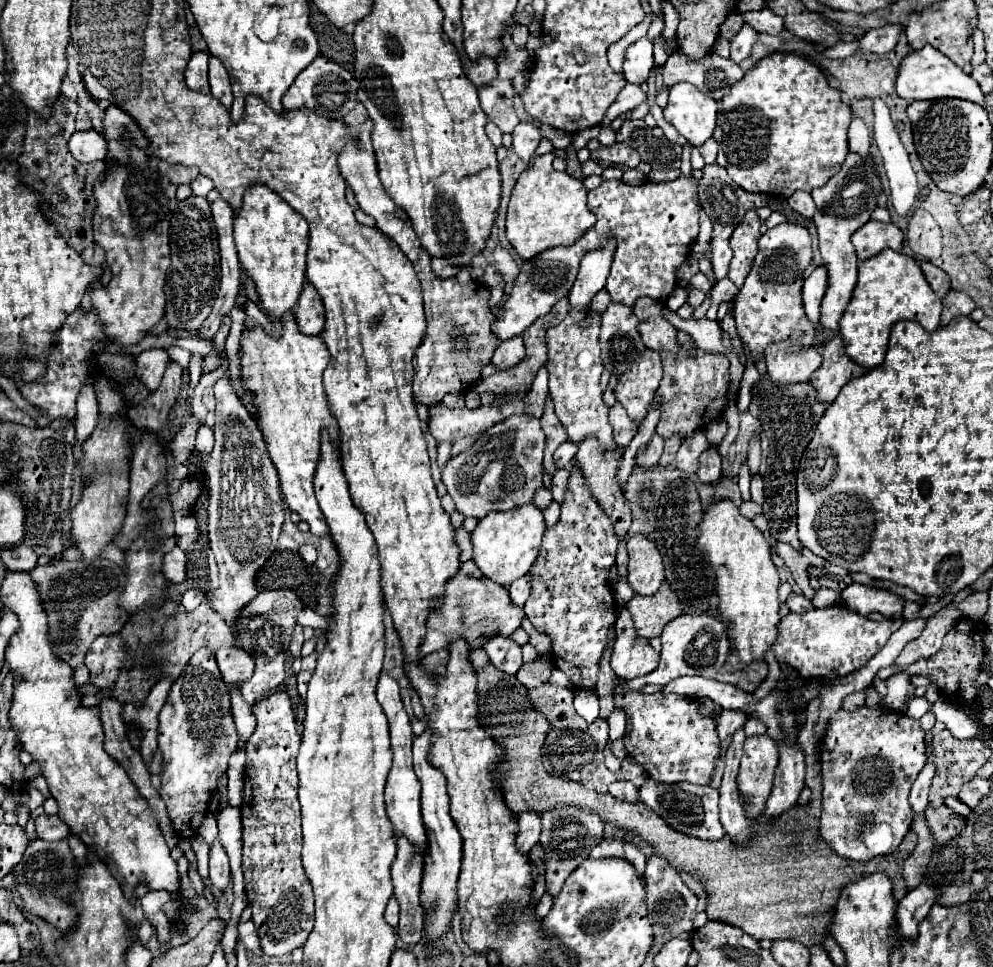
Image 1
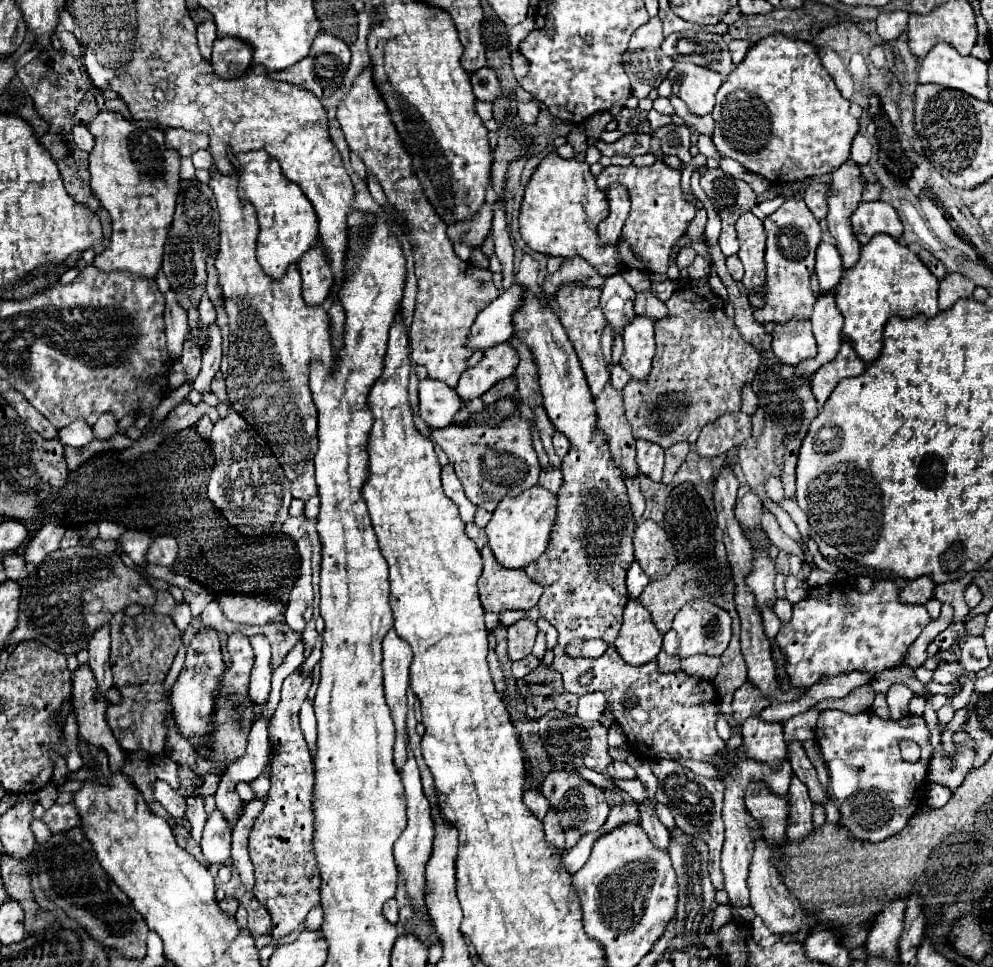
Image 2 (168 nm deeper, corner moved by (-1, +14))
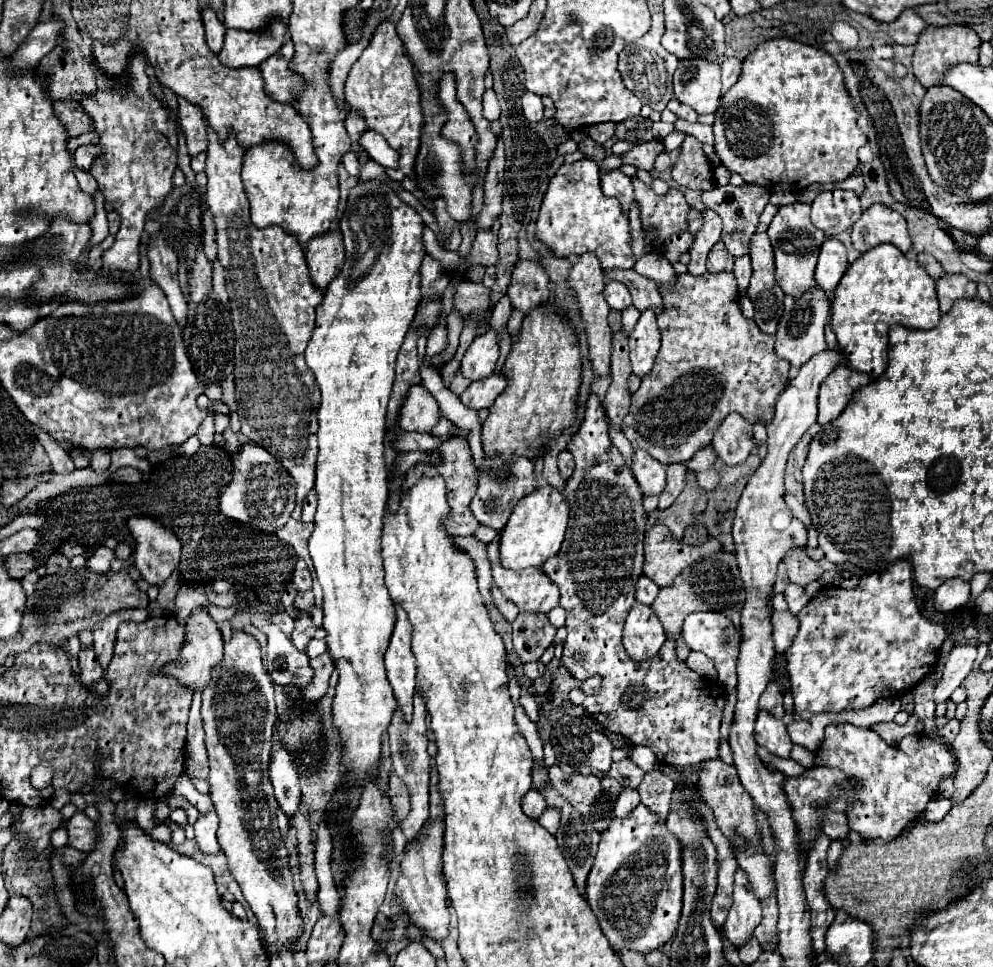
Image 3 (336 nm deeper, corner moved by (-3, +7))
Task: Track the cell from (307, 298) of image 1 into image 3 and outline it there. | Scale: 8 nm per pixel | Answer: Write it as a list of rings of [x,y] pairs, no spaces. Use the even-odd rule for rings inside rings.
[[[327,231],[317,235],[305,247],[305,257],[313,283],[319,289],[325,289],[341,271],[345,263],[345,247],[339,231]]]

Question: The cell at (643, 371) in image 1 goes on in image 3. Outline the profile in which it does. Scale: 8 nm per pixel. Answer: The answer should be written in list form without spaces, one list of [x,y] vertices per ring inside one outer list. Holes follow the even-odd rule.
[[[647,309],[641,313],[635,329],[629,335],[629,349],[631,349],[631,365],[633,373],[643,377],[651,371],[655,355],[659,351],[659,327],[657,327],[657,315]]]

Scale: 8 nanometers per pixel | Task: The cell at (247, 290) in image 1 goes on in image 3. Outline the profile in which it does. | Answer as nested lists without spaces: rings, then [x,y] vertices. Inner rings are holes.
[[[207,125],[207,207],[215,215],[217,225],[217,257],[225,267],[229,305],[233,315],[233,329],[237,331],[235,351],[235,387],[241,417],[241,431],[259,447],[277,457],[277,461],[291,473],[297,483],[297,503],[303,503],[307,493],[315,485],[315,459],[317,459],[317,407],[319,391],[313,373],[305,363],[305,347],[315,327],[315,309],[323,299],[323,291],[313,285],[309,267],[305,263],[303,247],[293,233],[273,225],[257,229],[249,215],[249,201],[241,181],[241,167],[245,149],[235,141],[235,133],[229,131],[225,141],[219,141],[211,125]]]

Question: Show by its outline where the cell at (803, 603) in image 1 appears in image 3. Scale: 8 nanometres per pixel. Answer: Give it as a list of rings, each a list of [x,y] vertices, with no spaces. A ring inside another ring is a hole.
[[[789,583],[787,589],[783,591],[783,595],[785,595],[785,599],[789,603],[789,611],[793,615],[797,615],[811,601],[811,597],[805,593],[805,589],[801,585],[795,585],[795,583]]]

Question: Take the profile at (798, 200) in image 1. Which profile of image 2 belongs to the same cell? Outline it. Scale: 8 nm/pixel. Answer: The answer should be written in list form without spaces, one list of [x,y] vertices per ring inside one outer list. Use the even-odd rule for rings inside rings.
[[[813,182],[813,184],[809,184],[809,188],[805,190],[805,196],[803,196],[803,200],[805,200],[807,208],[813,212],[813,216],[815,216],[817,220],[825,218],[825,214],[827,214],[825,192],[827,192],[827,184]]]

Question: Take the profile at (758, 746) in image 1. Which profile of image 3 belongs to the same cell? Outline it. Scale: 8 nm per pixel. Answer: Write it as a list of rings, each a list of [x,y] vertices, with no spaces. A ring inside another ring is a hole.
[[[761,711],[757,717],[757,727],[755,727],[755,739],[759,745],[767,747],[771,753],[779,757],[789,757],[793,749],[793,741],[787,733],[787,727],[783,721],[775,719],[771,713]]]

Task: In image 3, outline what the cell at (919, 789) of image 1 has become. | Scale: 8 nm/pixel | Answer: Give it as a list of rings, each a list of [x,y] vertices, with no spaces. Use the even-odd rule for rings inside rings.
[[[957,645],[951,649],[943,667],[943,679],[935,687],[935,701],[949,701],[951,693],[971,673],[975,659],[977,659],[977,647],[973,645]]]

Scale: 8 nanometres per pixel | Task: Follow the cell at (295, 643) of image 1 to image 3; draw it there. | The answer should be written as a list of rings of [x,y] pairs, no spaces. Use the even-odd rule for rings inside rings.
[[[299,559],[295,563],[295,571],[293,571],[293,585],[297,587],[297,591],[307,591],[311,589],[311,571],[307,567],[307,563],[303,559]]]

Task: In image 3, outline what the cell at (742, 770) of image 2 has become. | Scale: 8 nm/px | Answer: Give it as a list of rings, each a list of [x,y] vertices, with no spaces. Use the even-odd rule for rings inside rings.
[[[741,869],[735,871],[735,889],[733,889],[733,907],[723,927],[725,939],[731,947],[739,949],[753,937],[755,927],[761,921],[761,901],[753,895],[749,881]]]

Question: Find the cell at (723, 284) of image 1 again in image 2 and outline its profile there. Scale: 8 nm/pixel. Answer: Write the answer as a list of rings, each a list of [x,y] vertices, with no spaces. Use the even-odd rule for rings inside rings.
[[[729,256],[729,258],[727,258],[727,270],[729,270],[729,274],[731,274],[733,280],[741,280],[741,276],[743,276],[743,266],[741,266],[741,262],[739,262],[737,256]]]

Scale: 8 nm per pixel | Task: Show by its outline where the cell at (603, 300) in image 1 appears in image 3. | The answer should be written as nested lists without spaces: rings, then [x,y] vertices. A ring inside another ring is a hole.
[[[581,159],[573,165],[561,165],[551,179],[537,219],[537,239],[553,249],[555,255],[571,257],[595,253],[603,269],[633,269],[629,215],[615,197],[605,197],[599,185],[599,165],[593,159]]]

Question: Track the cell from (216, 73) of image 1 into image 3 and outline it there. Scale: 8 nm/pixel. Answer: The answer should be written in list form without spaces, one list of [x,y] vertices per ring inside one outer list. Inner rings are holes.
[[[271,21],[263,31],[227,29],[219,61],[229,67],[257,67],[269,55],[277,53],[285,41],[287,27],[283,21]]]

